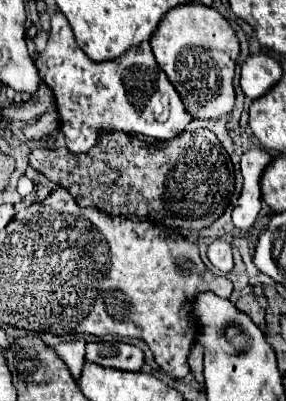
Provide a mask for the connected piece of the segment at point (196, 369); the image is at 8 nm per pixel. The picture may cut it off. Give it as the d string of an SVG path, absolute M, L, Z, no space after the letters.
M195 344L191 354L189 354L189 366L191 366L195 380L203 384L203 366L201 364L203 364L203 348L199 344Z

